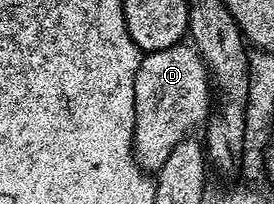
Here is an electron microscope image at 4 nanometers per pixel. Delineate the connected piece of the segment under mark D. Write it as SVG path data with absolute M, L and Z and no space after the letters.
M190 44L144 53L133 84L133 100L135 127L131 149L135 151L135 163L144 172L156 172L165 164L169 152L193 131L191 129L202 127L209 117L213 106L213 87L207 65Z

